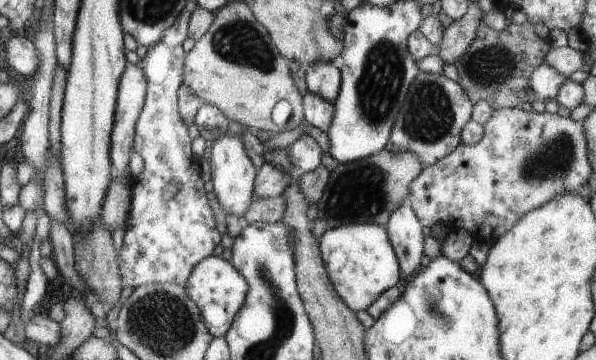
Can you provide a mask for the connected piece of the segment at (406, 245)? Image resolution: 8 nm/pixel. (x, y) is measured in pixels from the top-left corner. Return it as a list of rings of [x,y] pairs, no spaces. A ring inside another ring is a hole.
[[[405,200],[389,216],[388,224],[384,225],[396,257],[400,260],[401,275],[404,278],[411,277],[411,273],[419,265],[419,257],[423,255],[423,235],[419,222],[408,200]]]

